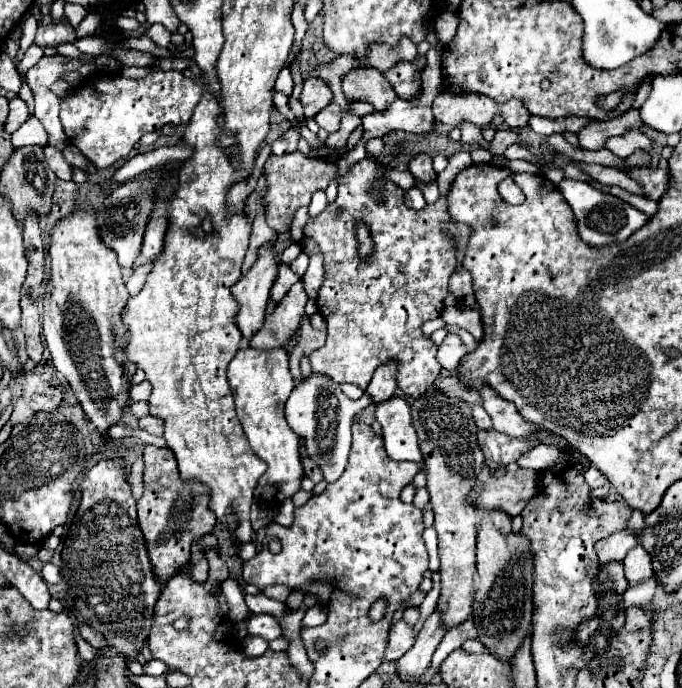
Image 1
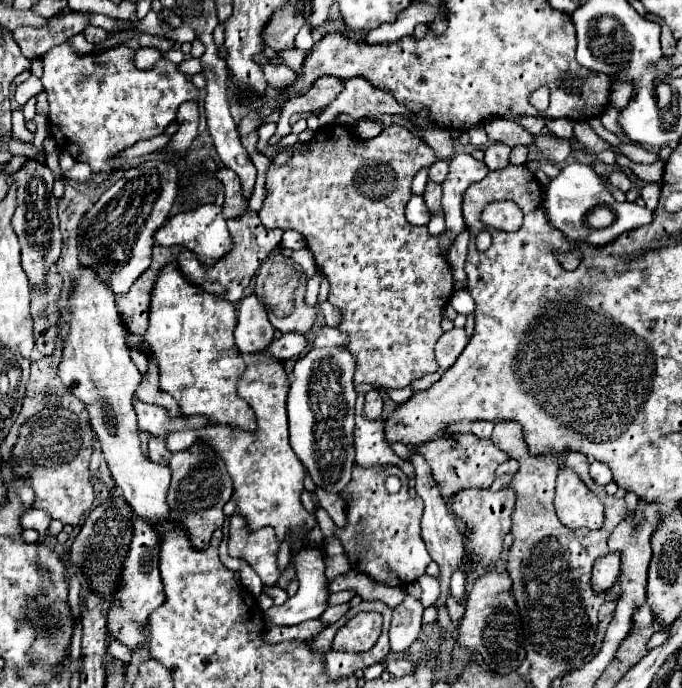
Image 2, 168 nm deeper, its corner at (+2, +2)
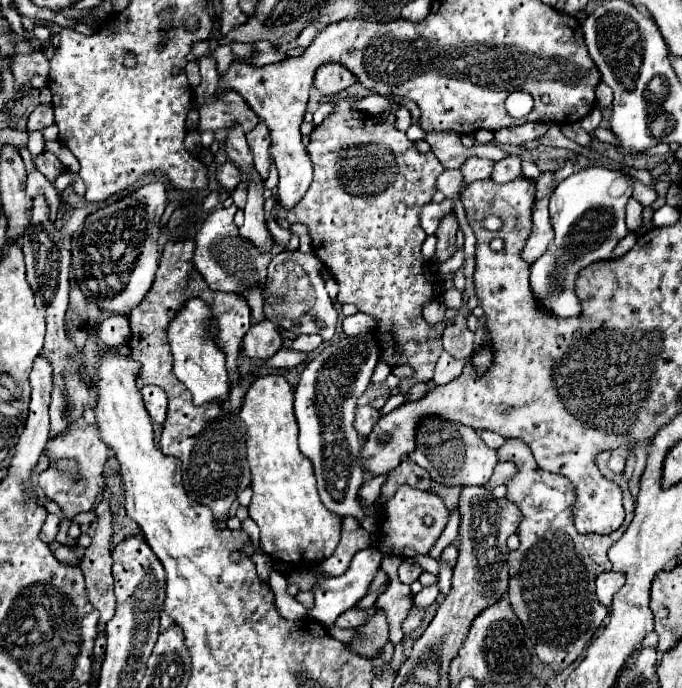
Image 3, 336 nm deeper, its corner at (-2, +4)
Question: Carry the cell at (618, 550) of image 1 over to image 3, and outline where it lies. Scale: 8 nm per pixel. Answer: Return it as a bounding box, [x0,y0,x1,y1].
[596,571,624,607]

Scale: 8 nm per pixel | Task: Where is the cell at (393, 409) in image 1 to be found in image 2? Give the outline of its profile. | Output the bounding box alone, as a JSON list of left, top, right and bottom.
[408,445,464,609]

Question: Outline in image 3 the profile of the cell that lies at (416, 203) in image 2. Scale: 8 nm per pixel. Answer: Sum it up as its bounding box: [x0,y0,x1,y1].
[422,199,452,235]

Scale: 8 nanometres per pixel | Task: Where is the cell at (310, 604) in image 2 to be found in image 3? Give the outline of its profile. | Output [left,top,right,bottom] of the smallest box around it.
[308,547,382,627]

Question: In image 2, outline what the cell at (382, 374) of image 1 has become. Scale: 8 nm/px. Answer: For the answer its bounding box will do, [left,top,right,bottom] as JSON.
[364,389,382,419]

